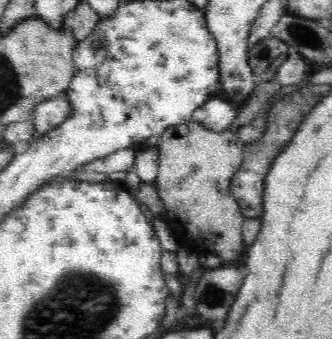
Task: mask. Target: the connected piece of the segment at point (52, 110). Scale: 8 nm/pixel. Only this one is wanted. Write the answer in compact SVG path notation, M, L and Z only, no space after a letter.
M61 92L59 96L51 98L51 100L43 100L41 104L35 106L35 112L33 112L33 125L35 130L40 134L45 134L53 128L57 128L59 124L63 124L69 116L71 116L71 105L69 105L69 99L65 92Z

